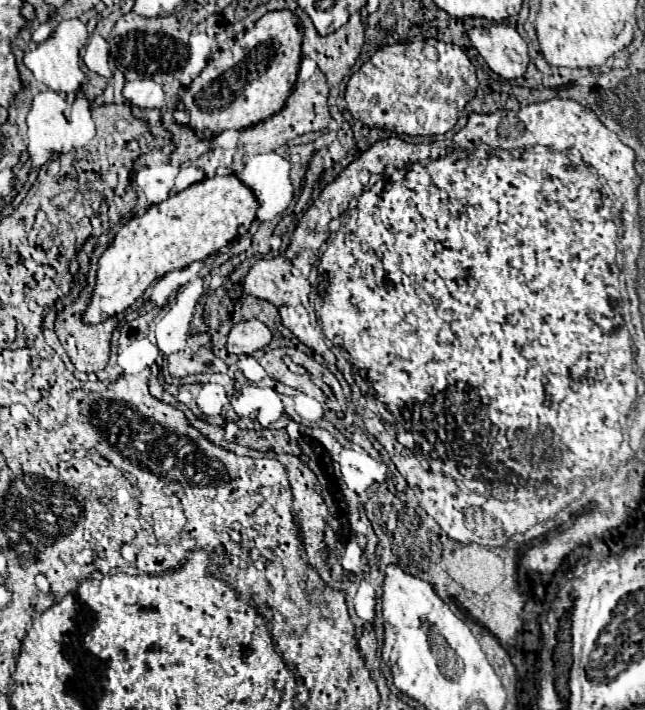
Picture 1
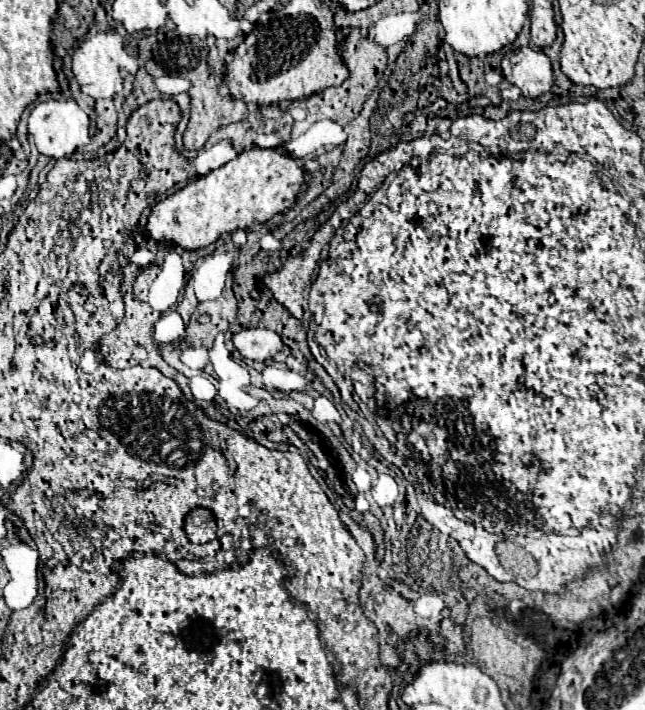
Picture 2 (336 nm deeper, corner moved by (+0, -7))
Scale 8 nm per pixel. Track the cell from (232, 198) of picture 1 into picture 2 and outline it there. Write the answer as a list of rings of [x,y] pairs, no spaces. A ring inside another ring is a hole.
[[[253,146],[225,166],[199,176],[183,190],[155,204],[147,228],[157,242],[171,242],[185,250],[197,250],[237,228],[253,228],[253,224],[263,224],[275,214],[289,210],[305,186],[305,176],[299,158],[279,148]]]

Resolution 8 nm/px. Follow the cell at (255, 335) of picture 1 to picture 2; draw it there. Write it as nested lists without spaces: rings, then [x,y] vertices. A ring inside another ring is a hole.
[[[265,328],[241,330],[239,334],[233,336],[233,344],[243,358],[255,360],[255,362],[265,362],[273,358],[277,352],[281,352],[283,348],[279,334]]]

